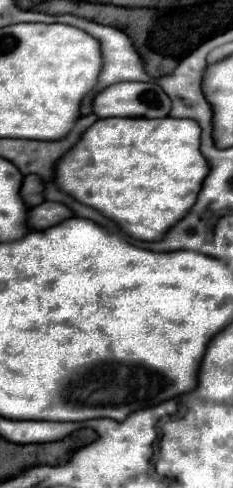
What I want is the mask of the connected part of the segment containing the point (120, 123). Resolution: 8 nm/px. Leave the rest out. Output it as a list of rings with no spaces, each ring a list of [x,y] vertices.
[[[103,118],[55,162],[55,184],[99,210],[137,240],[159,240],[195,204],[209,166],[199,152],[199,124],[187,118]]]

